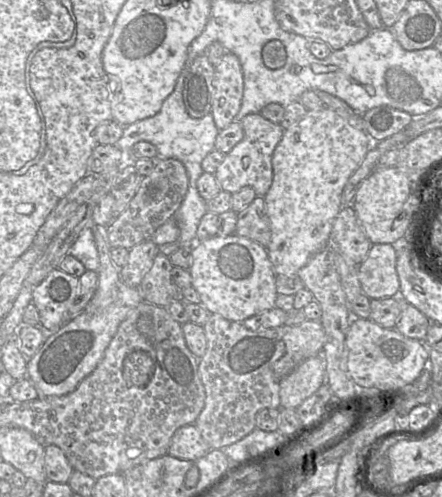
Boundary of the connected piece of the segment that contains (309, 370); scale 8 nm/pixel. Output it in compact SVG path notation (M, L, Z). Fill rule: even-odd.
M321 356L301 362L280 382L280 407L296 409L304 400L326 383L324 361Z

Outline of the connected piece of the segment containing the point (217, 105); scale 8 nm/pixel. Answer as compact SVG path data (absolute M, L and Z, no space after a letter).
M226 52L212 79L211 114L218 130L228 127L240 110L244 79L239 58Z

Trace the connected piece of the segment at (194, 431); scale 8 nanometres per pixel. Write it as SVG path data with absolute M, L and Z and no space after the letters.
M194 424L178 428L169 444L168 454L183 460L197 460L210 451L210 446Z

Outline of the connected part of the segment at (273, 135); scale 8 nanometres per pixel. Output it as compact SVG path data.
M260 113L248 114L240 123L244 130L244 137L225 154L224 160L216 169L214 176L225 192L233 194L241 188L249 186L255 190L257 196L264 197L273 181L272 155L284 130L280 124L267 120Z

